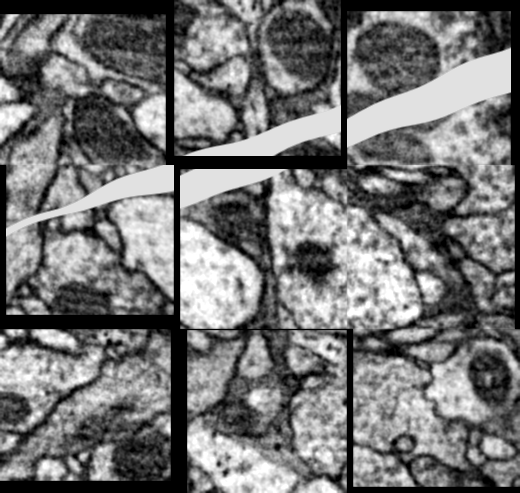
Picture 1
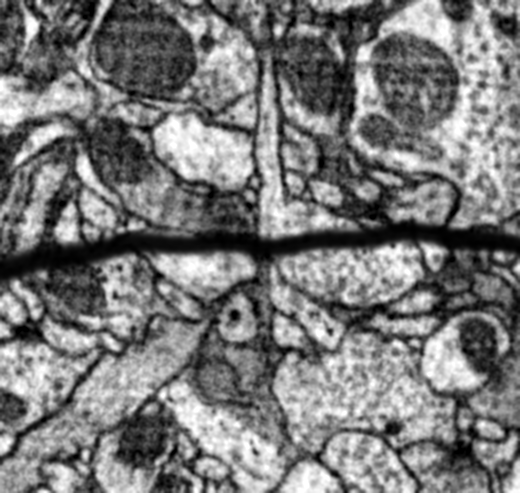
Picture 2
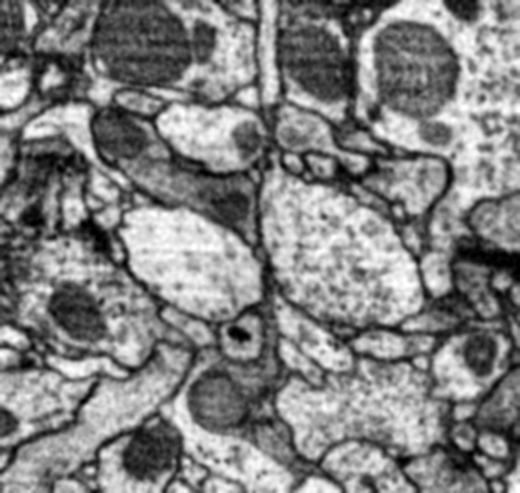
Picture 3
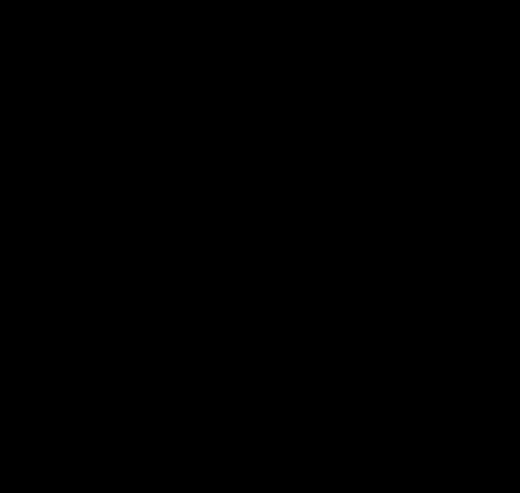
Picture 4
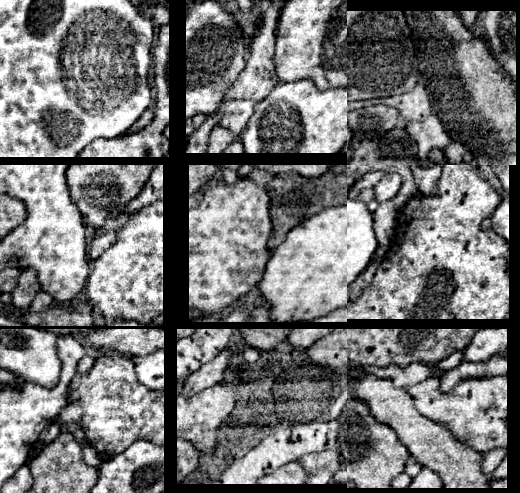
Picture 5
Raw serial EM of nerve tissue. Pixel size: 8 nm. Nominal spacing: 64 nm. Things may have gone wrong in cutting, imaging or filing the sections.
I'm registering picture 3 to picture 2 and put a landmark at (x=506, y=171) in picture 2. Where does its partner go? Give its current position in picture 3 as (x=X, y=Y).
(x=506, y=151)

